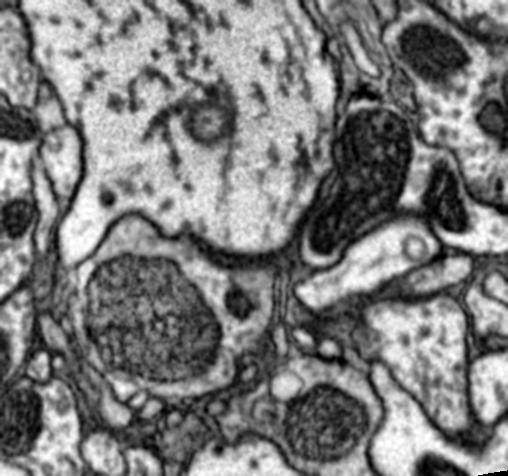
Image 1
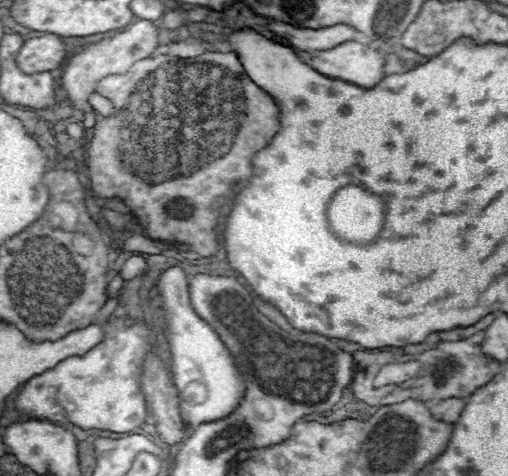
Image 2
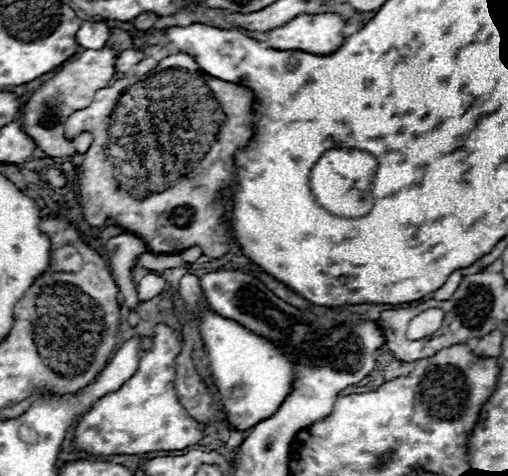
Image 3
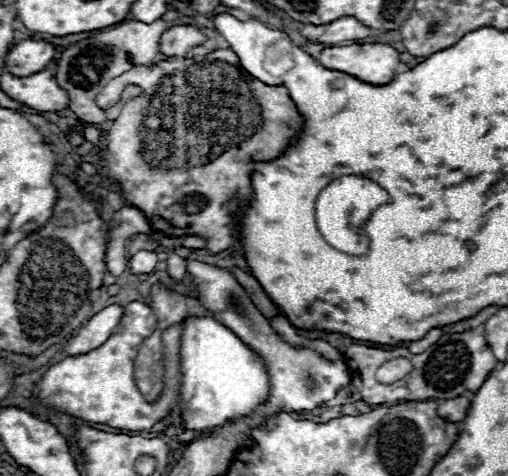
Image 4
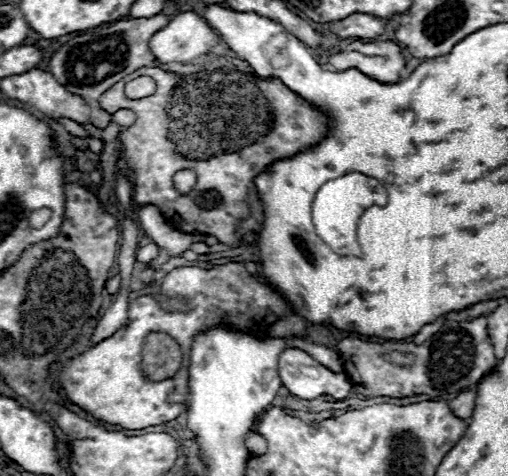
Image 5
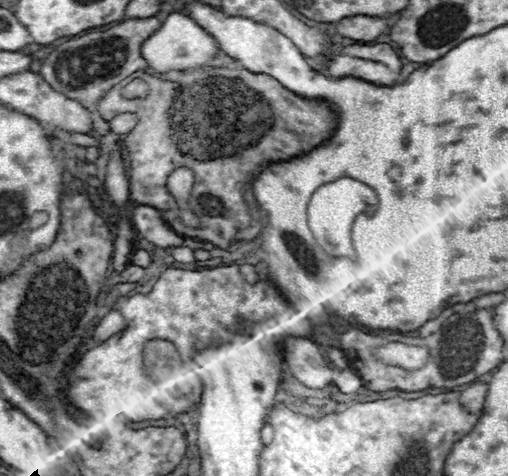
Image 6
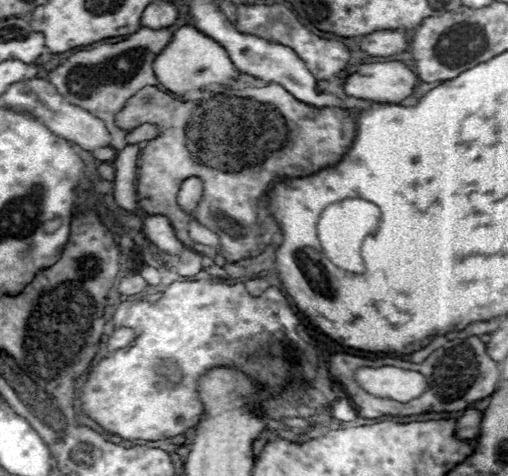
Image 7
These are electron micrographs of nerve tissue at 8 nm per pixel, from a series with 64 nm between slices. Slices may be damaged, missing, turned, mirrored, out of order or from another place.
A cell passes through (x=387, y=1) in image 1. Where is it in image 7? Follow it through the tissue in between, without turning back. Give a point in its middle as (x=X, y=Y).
(x=468, y=428)

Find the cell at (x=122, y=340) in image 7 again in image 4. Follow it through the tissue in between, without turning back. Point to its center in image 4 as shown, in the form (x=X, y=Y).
(x=104, y=325)

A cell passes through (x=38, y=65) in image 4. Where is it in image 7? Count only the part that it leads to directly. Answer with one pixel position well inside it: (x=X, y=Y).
(x=0, y=77)

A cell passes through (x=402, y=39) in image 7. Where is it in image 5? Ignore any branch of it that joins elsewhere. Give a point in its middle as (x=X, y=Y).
(x=358, y=25)

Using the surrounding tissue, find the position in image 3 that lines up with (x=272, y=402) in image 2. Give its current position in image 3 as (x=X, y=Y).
(x=314, y=384)

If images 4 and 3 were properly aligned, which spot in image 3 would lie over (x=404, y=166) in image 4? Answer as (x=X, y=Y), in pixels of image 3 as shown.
(x=381, y=122)

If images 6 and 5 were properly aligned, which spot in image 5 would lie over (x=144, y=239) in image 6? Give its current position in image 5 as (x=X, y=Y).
(x=150, y=235)

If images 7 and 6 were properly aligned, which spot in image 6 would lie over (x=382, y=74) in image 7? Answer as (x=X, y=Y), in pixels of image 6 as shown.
(x=370, y=55)

